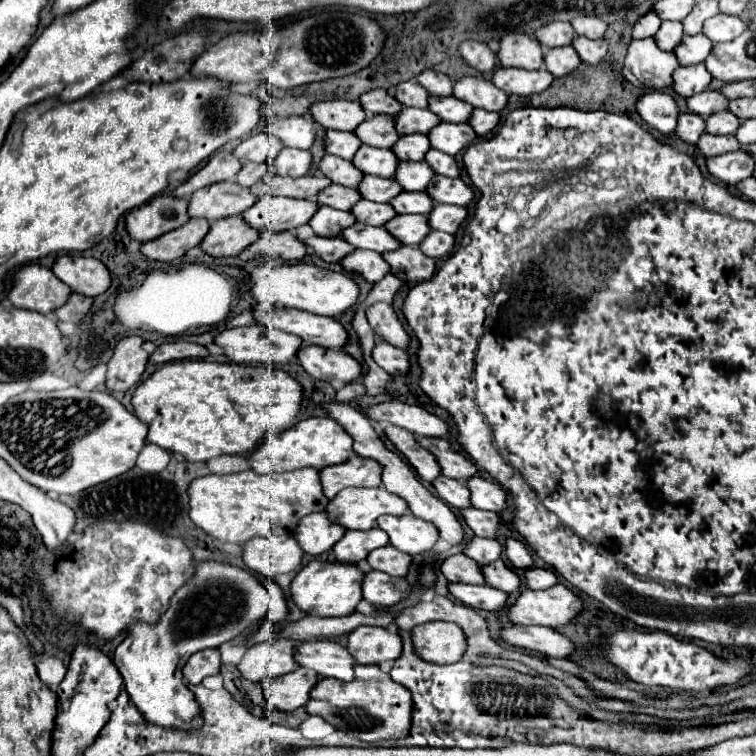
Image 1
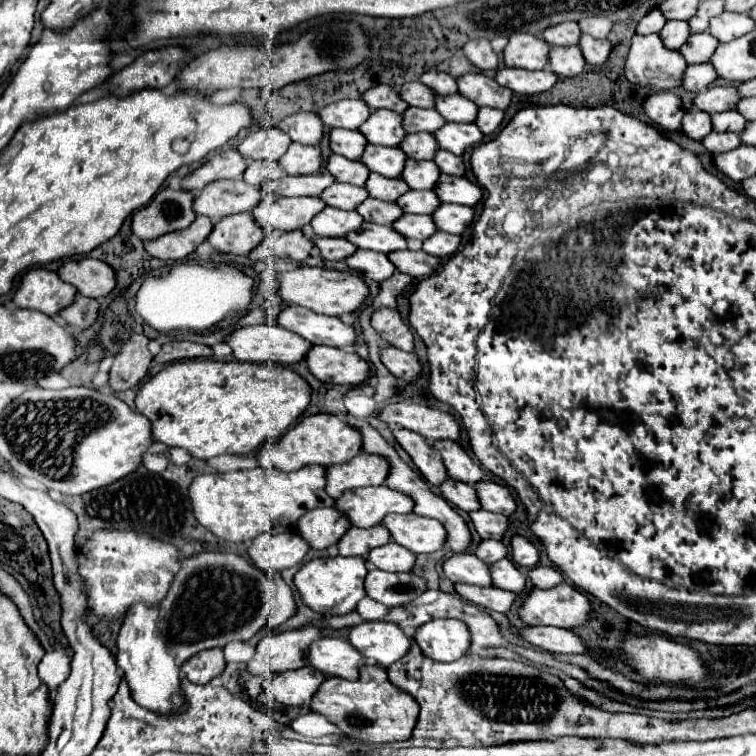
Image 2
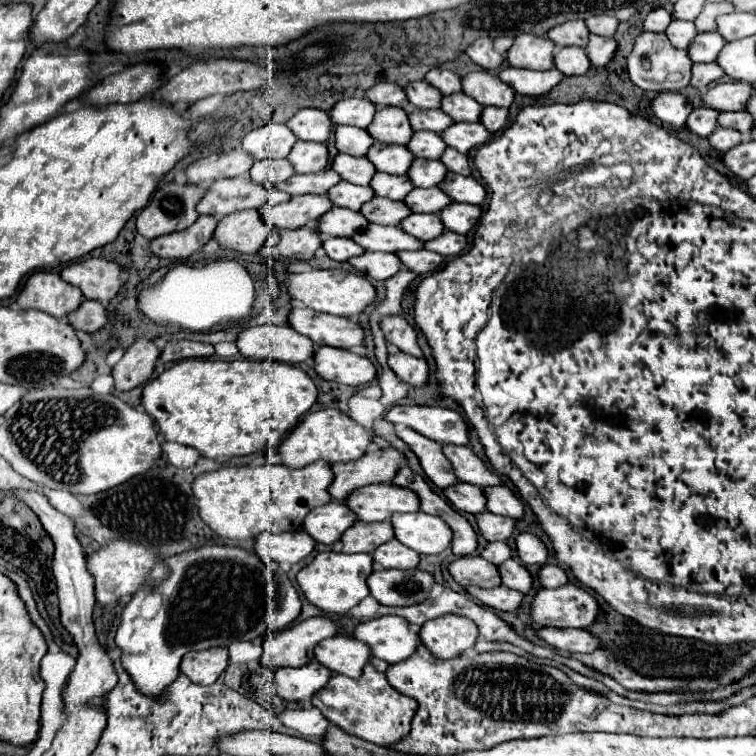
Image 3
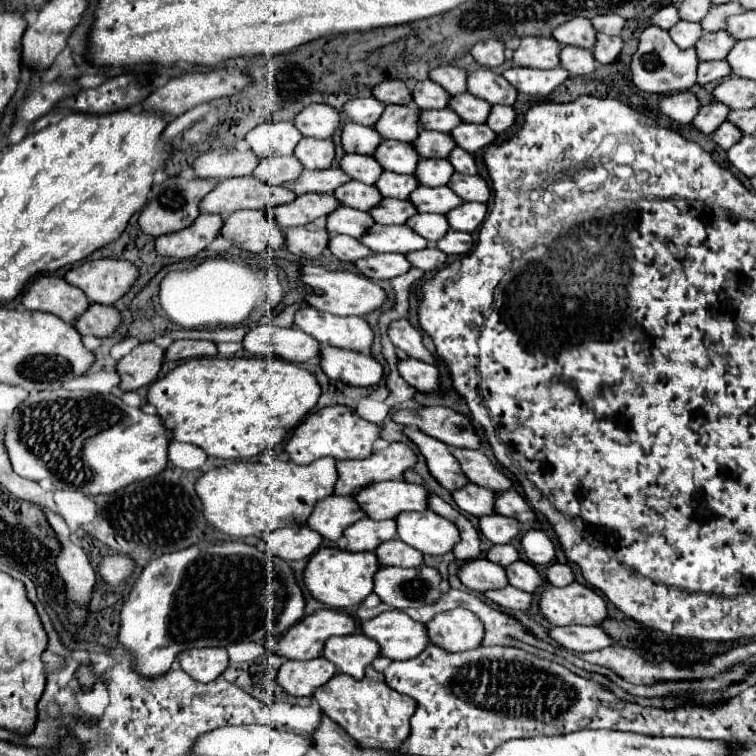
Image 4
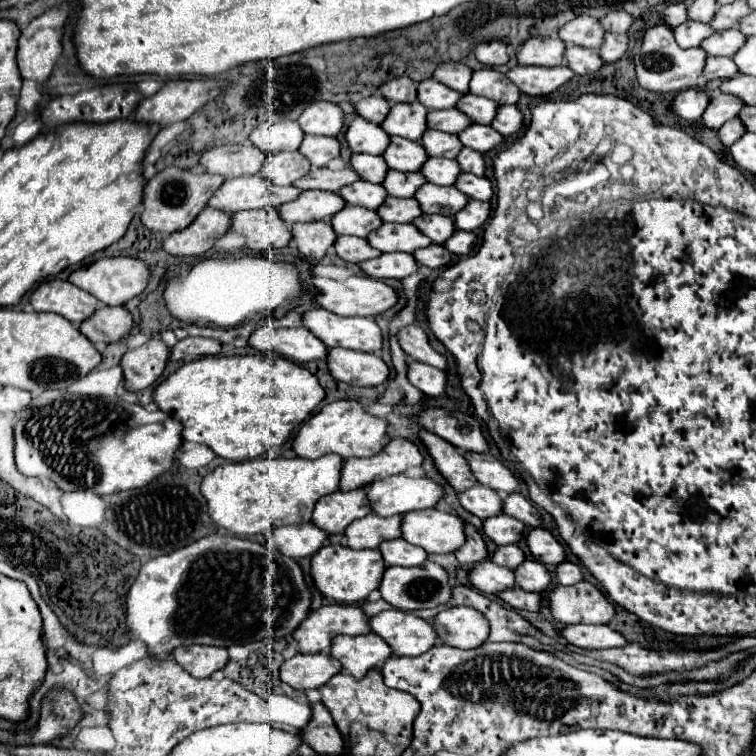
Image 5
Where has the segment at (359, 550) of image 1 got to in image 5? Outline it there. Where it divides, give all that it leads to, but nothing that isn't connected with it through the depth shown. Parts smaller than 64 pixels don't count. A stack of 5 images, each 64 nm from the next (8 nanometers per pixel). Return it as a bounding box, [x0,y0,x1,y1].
[346,516,400,550]

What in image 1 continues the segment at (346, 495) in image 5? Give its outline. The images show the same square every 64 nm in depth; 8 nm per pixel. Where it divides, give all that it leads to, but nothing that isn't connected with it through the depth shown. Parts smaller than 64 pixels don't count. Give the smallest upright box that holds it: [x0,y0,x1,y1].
[294,512,344,556]

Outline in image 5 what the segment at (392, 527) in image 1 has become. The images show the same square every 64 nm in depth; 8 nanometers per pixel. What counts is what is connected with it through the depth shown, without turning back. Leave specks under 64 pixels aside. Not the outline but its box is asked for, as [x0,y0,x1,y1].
[402,508,464,554]

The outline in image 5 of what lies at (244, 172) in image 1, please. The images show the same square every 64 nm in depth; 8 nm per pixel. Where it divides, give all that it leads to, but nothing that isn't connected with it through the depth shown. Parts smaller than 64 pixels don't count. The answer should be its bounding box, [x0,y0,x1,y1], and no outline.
[260,152,308,186]

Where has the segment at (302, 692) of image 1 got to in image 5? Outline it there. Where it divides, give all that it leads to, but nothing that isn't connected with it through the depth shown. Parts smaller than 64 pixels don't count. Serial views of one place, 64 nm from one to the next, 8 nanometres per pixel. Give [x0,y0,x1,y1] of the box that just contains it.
[280,654,342,692]

